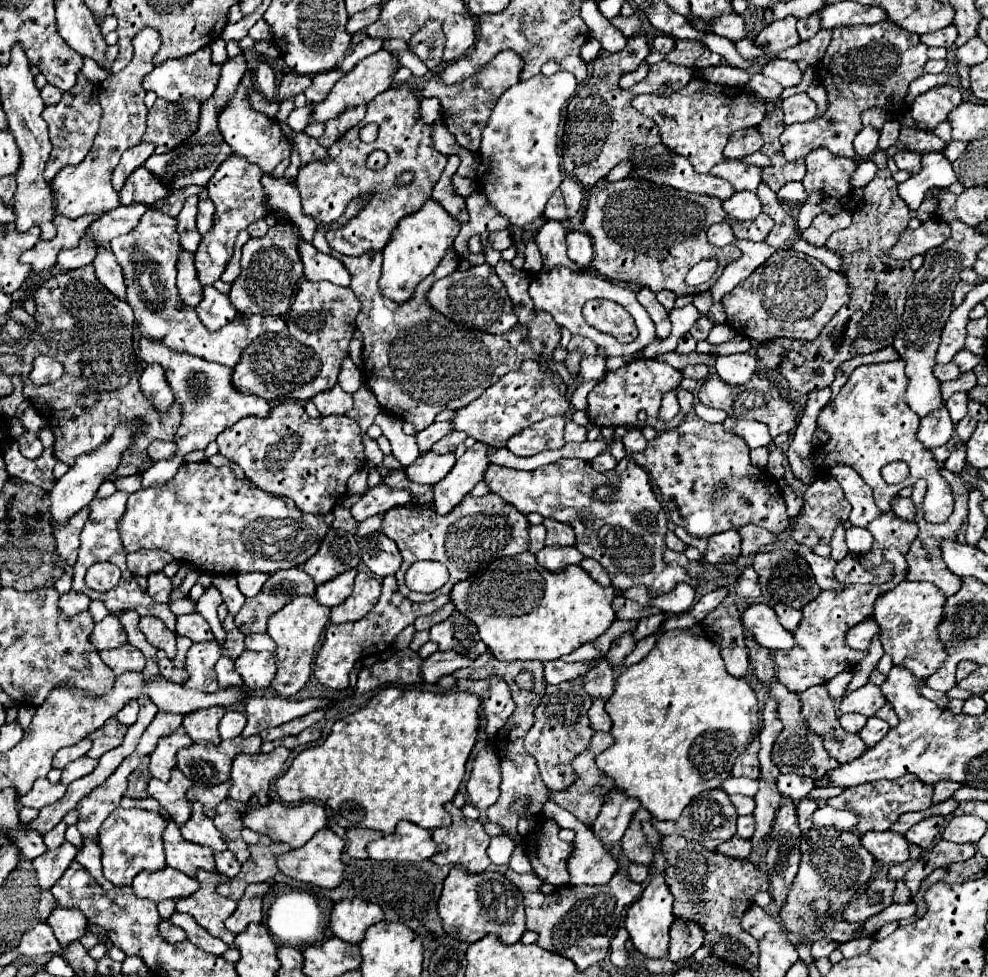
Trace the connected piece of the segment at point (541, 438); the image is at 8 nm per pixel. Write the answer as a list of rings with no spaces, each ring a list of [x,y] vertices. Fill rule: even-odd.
[[[554,416],[522,430],[518,436],[512,436],[506,448],[516,456],[534,456],[544,450],[562,448],[566,444],[562,434],[564,434],[564,418]]]

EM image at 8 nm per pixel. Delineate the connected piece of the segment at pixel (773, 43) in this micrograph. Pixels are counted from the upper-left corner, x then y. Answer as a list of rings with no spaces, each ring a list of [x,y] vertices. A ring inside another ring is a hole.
[[[788,16],[784,20],[776,20],[774,24],[762,28],[762,32],[756,36],[758,46],[766,46],[768,54],[774,56],[780,50],[786,50],[790,46],[796,46],[800,42],[800,36],[796,32],[794,16]]]

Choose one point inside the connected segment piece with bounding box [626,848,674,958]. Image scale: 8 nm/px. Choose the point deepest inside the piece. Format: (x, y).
(648, 920)

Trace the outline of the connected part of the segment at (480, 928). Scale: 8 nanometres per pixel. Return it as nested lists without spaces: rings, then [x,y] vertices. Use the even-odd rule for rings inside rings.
[[[452,868],[444,880],[444,890],[438,902],[438,912],[448,934],[472,944],[486,934],[496,934],[504,944],[516,944],[526,932],[524,896],[508,884],[508,878],[500,872],[470,874],[462,868]]]

